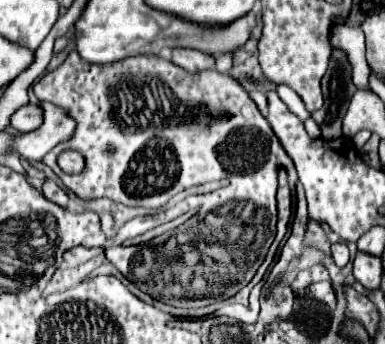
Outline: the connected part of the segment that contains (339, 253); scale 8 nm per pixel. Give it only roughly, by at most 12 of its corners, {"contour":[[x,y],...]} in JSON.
{"contour":[[332,244],[332,258],[336,266],[348,264],[348,246]]}

